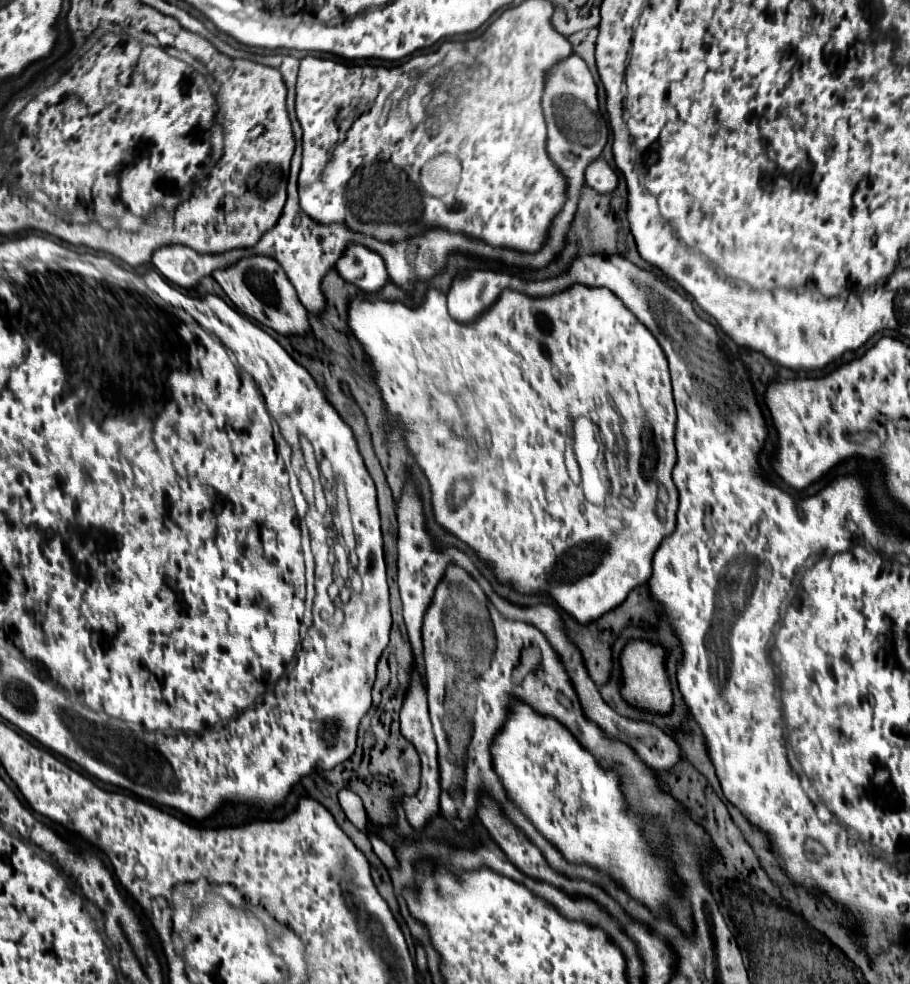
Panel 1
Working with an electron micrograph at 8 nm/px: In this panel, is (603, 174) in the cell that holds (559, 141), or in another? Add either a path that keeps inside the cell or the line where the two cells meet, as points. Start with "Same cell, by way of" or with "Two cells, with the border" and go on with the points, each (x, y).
Two cells, with the border (585, 185), (584, 174), (586, 168), (588, 167), (588, 164), (590, 164), (592, 160), (595, 160), (596, 158), (599, 158), (601, 156)

